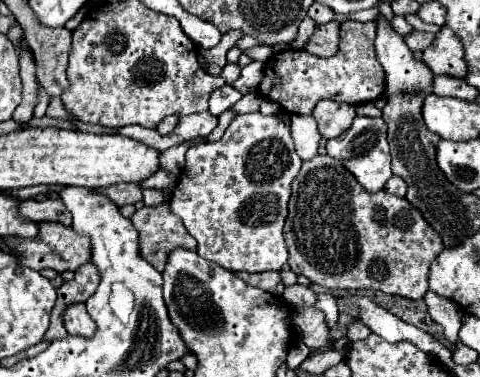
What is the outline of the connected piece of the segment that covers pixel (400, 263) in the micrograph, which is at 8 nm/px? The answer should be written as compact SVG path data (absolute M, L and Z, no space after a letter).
M315 156L309 162L303 162L301 172L297 174L297 178L293 180L293 194L289 200L289 216L285 220L285 242L287 242L287 250L289 250L289 266L295 274L303 274L307 276L311 282L327 288L327 290L375 290L375 292L385 292L385 294L393 294L393 296L403 296L409 300L419 300L425 296L427 292L427 270L431 264L431 260L435 260L435 256L443 250L443 242L441 236L423 220L421 212L415 210L415 206L411 202L407 202L407 198L401 196L391 196L389 192L381 190L381 192L367 192L361 184L357 184L355 176L351 176L351 172L347 172L347 168L343 168L343 164L339 164L339 160L331 158L331 156Z

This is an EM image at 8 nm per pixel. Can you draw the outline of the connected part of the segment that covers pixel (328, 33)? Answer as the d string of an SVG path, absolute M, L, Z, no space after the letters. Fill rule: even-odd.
M331 20L331 22L315 28L305 50L315 56L329 58L329 56L335 56L337 48L339 48L339 22Z

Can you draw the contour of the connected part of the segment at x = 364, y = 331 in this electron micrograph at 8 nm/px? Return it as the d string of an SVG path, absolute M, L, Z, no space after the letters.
M359 322L351 324L351 328L347 330L347 338L349 338L351 342L355 342L355 340L365 340L369 334L371 334L371 328L365 328L365 326L359 324Z

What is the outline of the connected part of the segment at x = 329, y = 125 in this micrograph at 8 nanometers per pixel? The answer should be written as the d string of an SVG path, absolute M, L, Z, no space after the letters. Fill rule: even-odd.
M321 100L313 110L313 118L317 120L319 134L325 140L333 136L341 136L341 132L345 132L351 126L355 116L357 116L355 106L339 104L333 100Z

